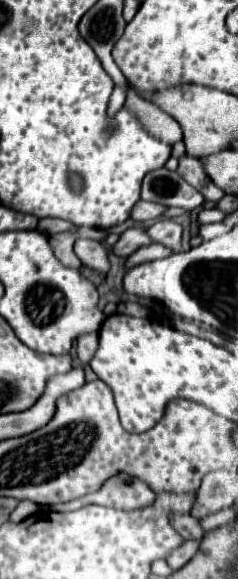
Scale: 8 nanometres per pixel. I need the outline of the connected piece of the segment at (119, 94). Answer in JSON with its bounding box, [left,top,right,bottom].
[109,86,127,114]

